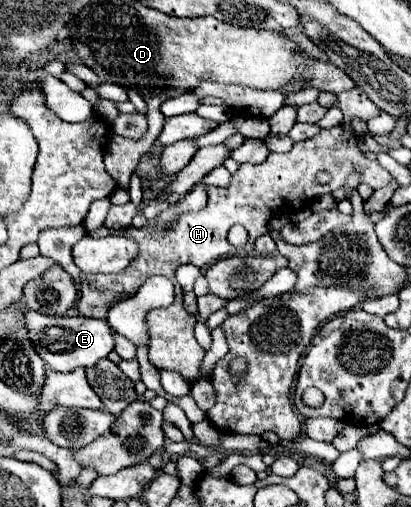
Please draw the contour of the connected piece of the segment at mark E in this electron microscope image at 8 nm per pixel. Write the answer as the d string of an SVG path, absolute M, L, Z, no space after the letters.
M23 310L23 322L29 332L29 340L33 342L33 348L39 352L43 362L57 372L91 368L101 358L105 358L115 346L107 320L95 320L95 318L83 318L83 316L77 316L77 318L45 316L33 310Z

